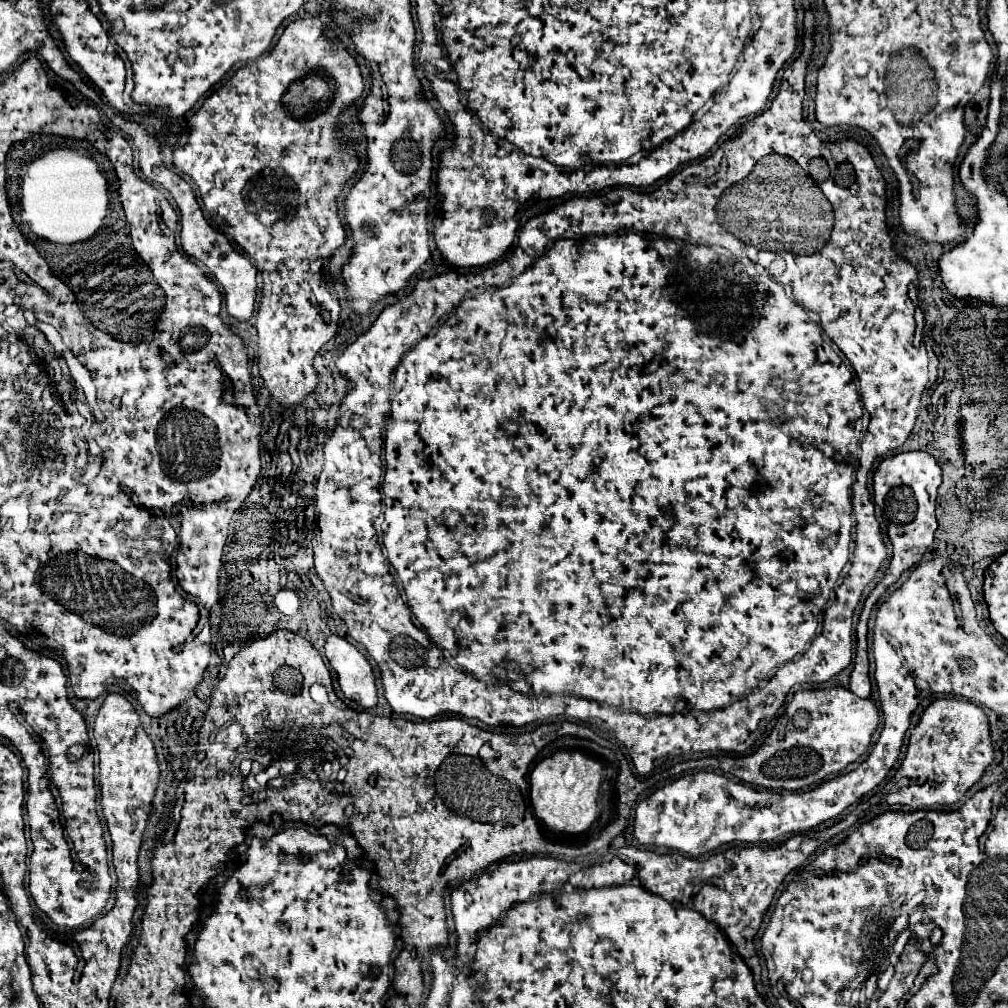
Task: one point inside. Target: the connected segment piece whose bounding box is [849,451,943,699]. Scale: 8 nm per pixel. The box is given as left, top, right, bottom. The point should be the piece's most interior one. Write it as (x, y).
(905, 486)

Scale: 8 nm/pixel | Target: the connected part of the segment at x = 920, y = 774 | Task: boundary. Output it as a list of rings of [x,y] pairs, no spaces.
[[[935,699],[913,729],[905,759],[885,785],[887,805],[921,809],[927,805],[953,805],[981,779],[993,761],[989,719],[981,707],[963,699]]]

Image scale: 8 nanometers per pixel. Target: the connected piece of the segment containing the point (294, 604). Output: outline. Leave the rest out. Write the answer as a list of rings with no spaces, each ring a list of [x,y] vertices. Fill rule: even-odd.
[[[281,589],[275,595],[275,607],[283,613],[283,615],[295,615],[295,611],[299,611],[301,607],[301,599],[295,591],[291,589]]]

